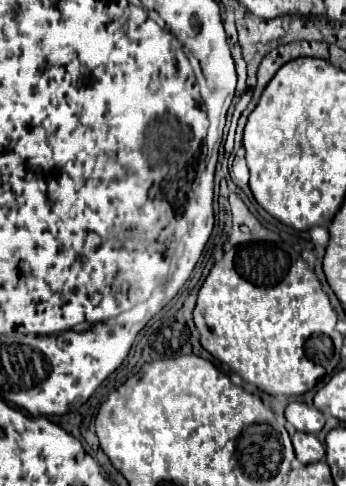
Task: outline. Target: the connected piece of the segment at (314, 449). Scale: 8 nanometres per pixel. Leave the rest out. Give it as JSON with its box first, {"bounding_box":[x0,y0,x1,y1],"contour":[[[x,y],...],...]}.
{"bounding_box":[292,432,324,464],"contour":[[[296,432],[292,436],[292,444],[296,450],[296,458],[302,464],[312,464],[312,462],[320,462],[324,460],[324,444],[314,436],[314,434],[306,434],[306,432]]]}

